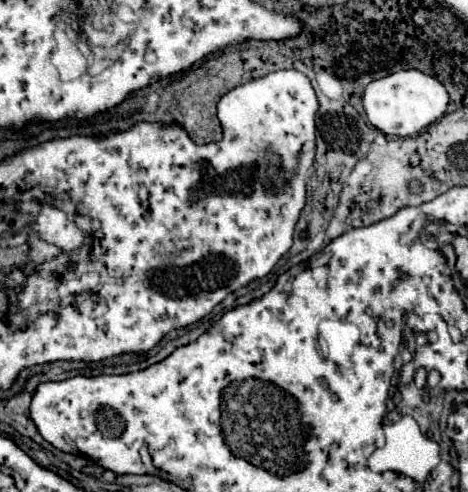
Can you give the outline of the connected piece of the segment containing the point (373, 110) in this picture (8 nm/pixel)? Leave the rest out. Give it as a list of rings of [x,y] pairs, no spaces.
[[[400,70],[394,74],[388,74],[384,78],[372,80],[364,90],[364,110],[368,116],[368,122],[376,126],[380,132],[390,136],[416,136],[436,120],[440,120],[446,112],[446,106],[450,102],[450,96],[442,82],[438,82],[434,76],[428,76],[420,70]]]

